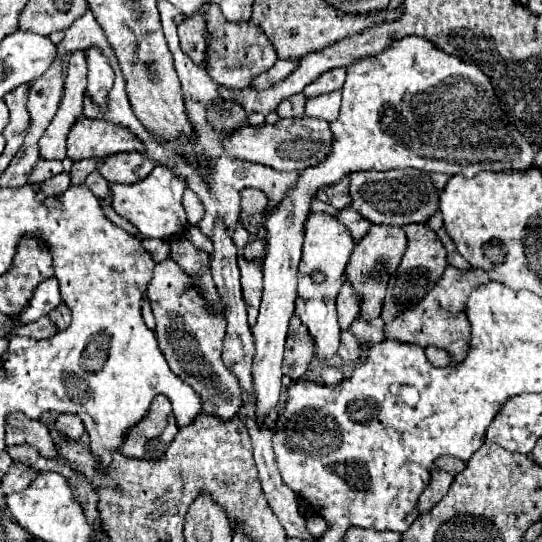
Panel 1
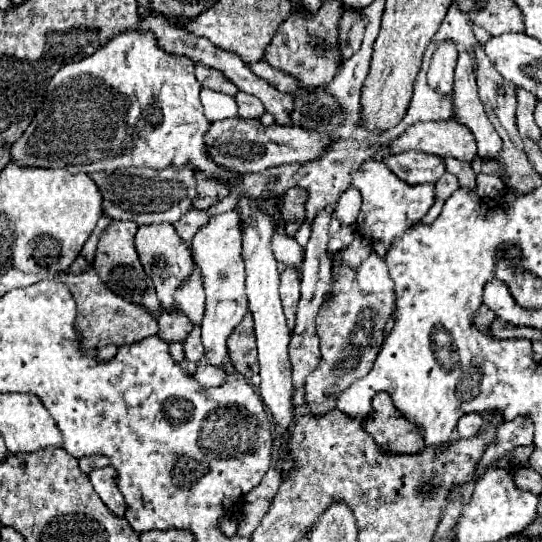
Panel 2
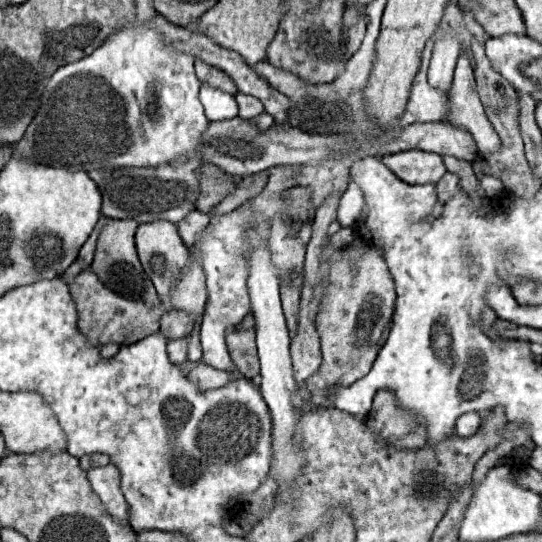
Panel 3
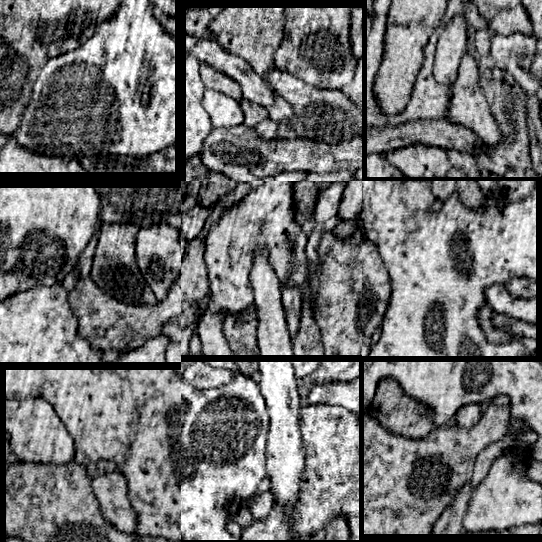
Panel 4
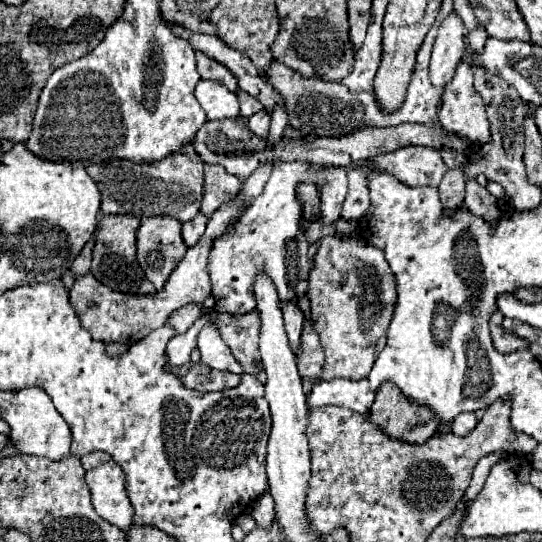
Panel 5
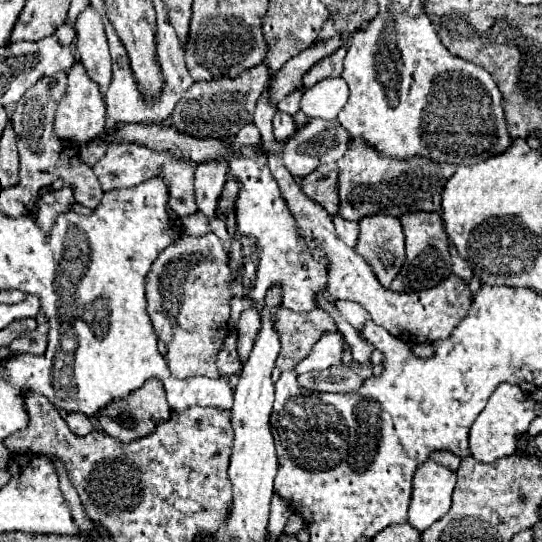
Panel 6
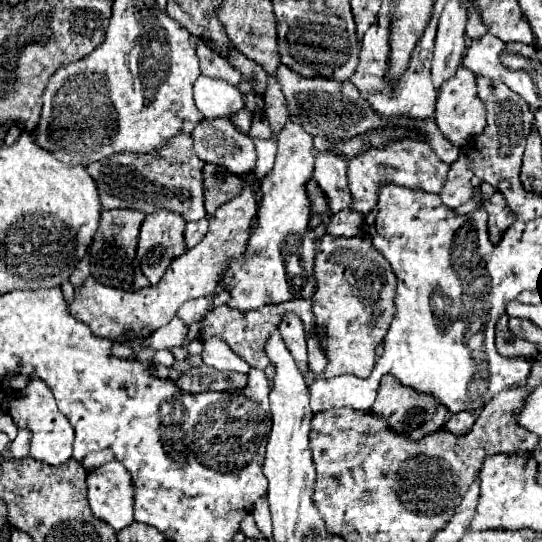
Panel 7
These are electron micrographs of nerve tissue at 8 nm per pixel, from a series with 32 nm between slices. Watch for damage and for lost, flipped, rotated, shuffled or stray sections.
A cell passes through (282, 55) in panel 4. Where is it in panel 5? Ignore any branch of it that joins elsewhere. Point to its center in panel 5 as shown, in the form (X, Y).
(314, 39)

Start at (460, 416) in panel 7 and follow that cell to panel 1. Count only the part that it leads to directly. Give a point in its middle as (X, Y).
(70, 426)

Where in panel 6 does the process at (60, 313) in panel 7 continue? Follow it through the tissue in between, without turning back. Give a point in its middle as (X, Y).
(346, 461)

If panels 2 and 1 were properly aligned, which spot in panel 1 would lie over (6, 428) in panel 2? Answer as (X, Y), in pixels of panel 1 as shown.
(535, 428)

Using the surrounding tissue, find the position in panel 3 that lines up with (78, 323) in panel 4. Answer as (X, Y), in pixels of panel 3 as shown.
(78, 317)

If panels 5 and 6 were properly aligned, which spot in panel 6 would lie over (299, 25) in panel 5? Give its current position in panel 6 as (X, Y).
(242, 25)

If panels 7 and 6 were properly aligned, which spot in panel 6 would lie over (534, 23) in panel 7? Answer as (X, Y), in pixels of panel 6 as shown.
(7, 23)

